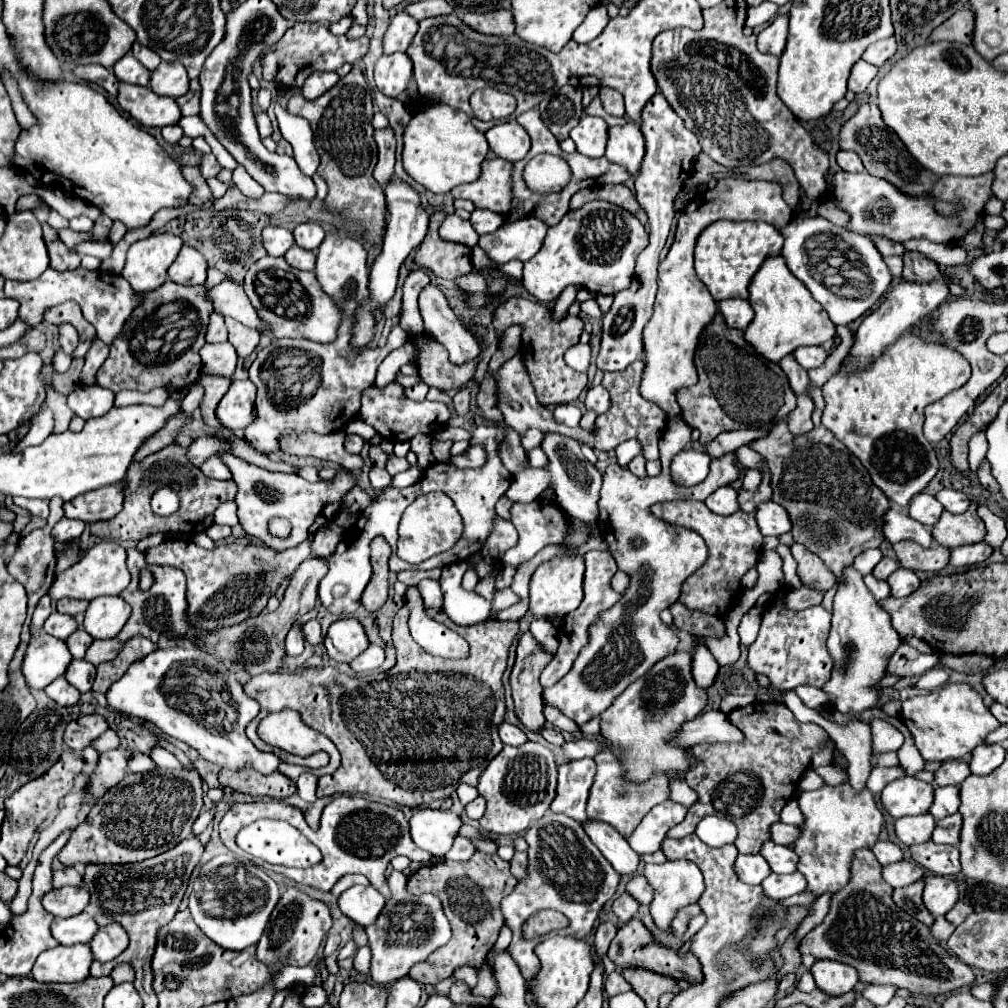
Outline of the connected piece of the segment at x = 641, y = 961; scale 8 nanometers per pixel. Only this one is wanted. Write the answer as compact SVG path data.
M639 916L631 918L629 922L625 922L617 930L615 938L611 940L607 956L619 970L625 970L629 966L641 966L643 970L653 970L657 974L667 974L667 976L671 976L673 980L679 980L679 982L687 982L687 984L701 982L701 964L697 962L697 956L691 954L691 952L681 954L679 950L673 950L673 948L661 944L659 940L655 940L651 930L639 920Z

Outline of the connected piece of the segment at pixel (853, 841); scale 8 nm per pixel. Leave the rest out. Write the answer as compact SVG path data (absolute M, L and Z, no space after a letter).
M825 784L821 790L801 792L797 802L807 818L801 828L801 838L795 842L795 852L799 854L797 870L807 878L807 890L813 890L817 896L823 892L837 892L849 882L853 852L859 848L871 848L877 842L883 826L883 814L869 790L855 792L849 784Z

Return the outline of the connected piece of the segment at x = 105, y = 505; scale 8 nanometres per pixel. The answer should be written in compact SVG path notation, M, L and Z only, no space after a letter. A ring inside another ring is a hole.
M113 484L89 494L81 494L81 498L73 498L73 502L65 502L63 510L67 518L91 524L97 520L113 518L121 510L121 504L123 504L123 490Z

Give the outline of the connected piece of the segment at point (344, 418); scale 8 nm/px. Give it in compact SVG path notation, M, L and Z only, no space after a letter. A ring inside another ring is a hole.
M345 318L341 326L343 336L337 336L331 344L281 338L257 352L249 368L249 380L257 386L257 418L245 430L245 442L257 452L267 454L279 450L279 434L283 430L313 430L317 434L343 430L345 424L359 414L361 390L375 384L375 372L383 358L407 342L405 330L395 326L383 348L363 348L365 354L361 354L361 350L353 354L349 346L351 322Z

